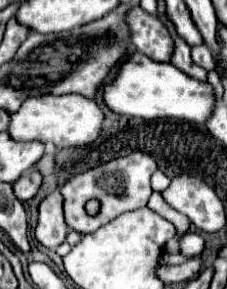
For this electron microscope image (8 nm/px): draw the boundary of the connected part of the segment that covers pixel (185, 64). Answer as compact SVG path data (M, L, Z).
M177 39L177 51L175 51L171 63L173 63L177 69L181 69L185 75L189 75L189 77L193 77L193 79L197 79L197 81L201 81L201 83L207 81L207 71L201 69L201 67L197 67L197 65L191 61L191 49L189 49L189 45L187 45L183 39Z

